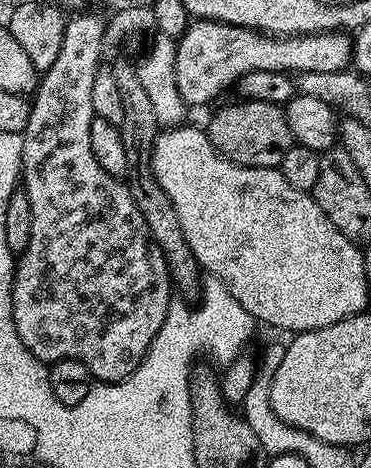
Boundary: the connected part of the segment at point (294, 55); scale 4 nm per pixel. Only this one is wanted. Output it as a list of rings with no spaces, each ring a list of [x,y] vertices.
[[[193,19],[175,42],[175,82],[179,95],[189,107],[215,100],[228,85],[234,86],[247,72],[256,69],[288,75],[303,71],[339,71],[350,68],[353,59],[353,37],[345,31],[274,37],[262,35],[256,29]]]

